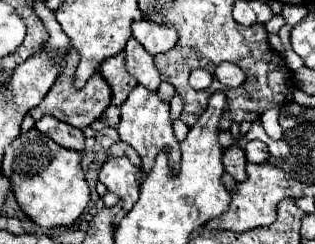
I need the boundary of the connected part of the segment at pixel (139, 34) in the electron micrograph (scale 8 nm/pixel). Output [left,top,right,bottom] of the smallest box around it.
[133,20,177,54]

